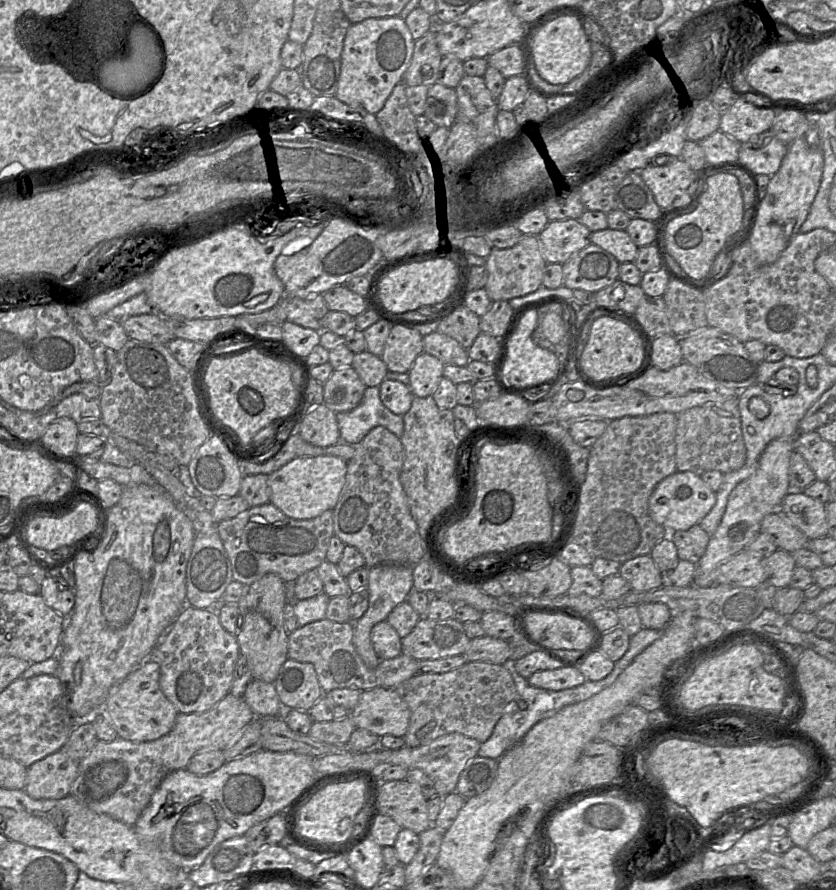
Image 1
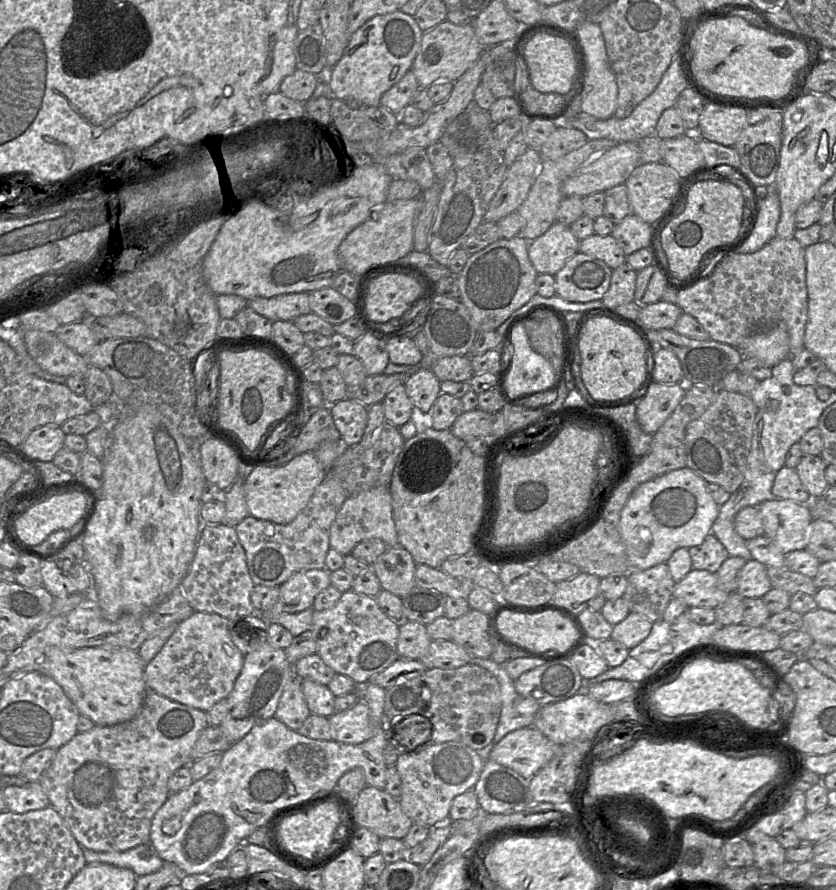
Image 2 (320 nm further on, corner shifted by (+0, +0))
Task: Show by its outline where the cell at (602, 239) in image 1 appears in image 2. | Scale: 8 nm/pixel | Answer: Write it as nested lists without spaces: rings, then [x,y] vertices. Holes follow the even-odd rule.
[[[593,234],[580,240],[579,251],[604,261],[610,268],[616,269],[626,263],[626,255],[611,235]]]

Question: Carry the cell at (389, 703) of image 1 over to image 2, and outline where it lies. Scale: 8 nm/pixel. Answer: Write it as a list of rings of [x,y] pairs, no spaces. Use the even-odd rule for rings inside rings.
[[[363,699],[352,708],[335,712],[329,717],[333,740],[346,744],[359,744],[373,736],[370,709]]]

